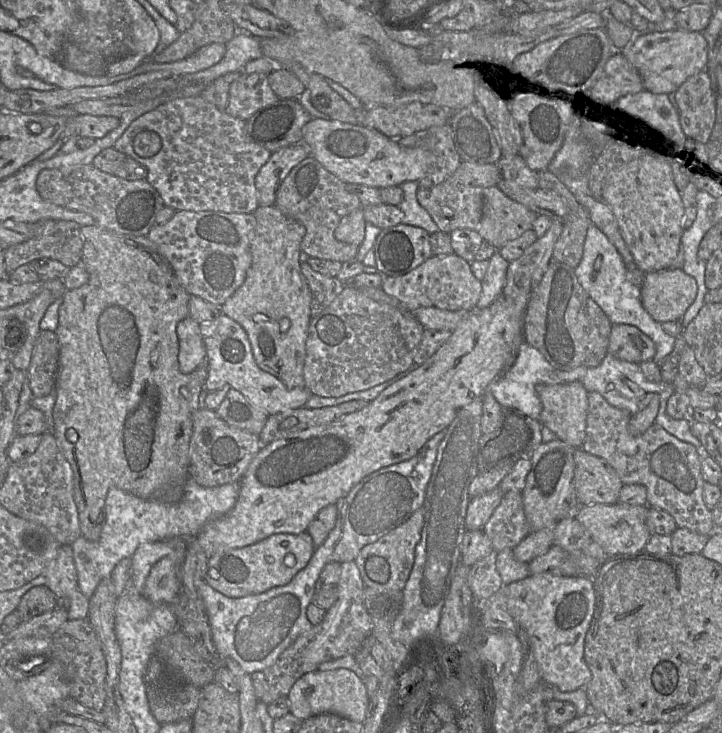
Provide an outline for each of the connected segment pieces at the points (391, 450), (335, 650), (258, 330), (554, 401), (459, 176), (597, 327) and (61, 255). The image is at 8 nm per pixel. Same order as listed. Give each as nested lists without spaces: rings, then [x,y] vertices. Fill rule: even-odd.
[[[501,295],[490,306],[472,310],[433,356],[384,389],[364,408],[329,424],[262,445],[240,480],[235,506],[227,514],[209,521],[195,536],[206,556],[209,558],[219,551],[246,547],[274,534],[305,532],[321,509],[336,504],[364,477],[414,457],[431,437],[446,430],[461,408],[483,397],[488,385],[503,373],[511,344],[520,333],[520,312]]]
[[[355,561],[341,564],[340,579],[336,588],[338,599],[326,611],[322,622],[300,635],[272,666],[250,675],[258,701],[268,705],[280,697],[288,696],[294,683],[304,674],[316,671],[321,663],[355,655],[364,640],[371,636],[372,617],[363,603],[364,583]]]
[[[259,205],[253,215],[256,224],[250,241],[251,265],[243,284],[221,305],[221,312],[239,323],[245,330],[254,359],[263,371],[277,377],[289,389],[304,388],[305,346],[311,320],[311,292],[299,261],[300,244],[305,235],[305,227],[302,223],[284,215],[275,205]]]
[[[578,382],[567,384],[539,384],[535,388],[542,404],[539,421],[556,434],[558,439],[575,449],[581,449],[586,437],[588,392]]]
[[[461,162],[457,170],[442,183],[430,189],[419,188],[417,200],[427,210],[440,231],[450,234],[456,229],[477,230],[483,213],[484,190],[497,186],[503,179],[498,164]]]
[[[551,260],[539,285],[532,291],[524,316],[524,341],[536,348],[560,371],[599,366],[608,354],[612,323],[579,283],[575,269]]]
[[[46,219],[38,222],[37,234],[31,239],[11,245],[3,250],[5,255],[5,277],[22,265],[39,258],[56,260],[67,268],[81,263],[83,238],[81,227],[74,221]]]

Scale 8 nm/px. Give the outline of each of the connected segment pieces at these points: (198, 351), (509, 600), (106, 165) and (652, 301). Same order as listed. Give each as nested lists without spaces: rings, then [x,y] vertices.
[[[186,317],[178,323],[176,332],[179,345],[179,369],[183,374],[189,374],[206,357],[206,348],[202,339],[200,326],[191,317]]]
[[[539,573],[529,575],[510,585],[503,585],[503,590],[509,614],[529,639],[542,682],[556,686],[561,692],[571,692],[585,687],[591,680],[591,672],[584,661],[584,641],[595,610],[593,578],[563,577],[550,573]]]
[[[114,147],[102,150],[92,164],[103,172],[126,180],[143,180],[147,177],[144,165]]]
[[[668,268],[644,275],[641,300],[646,311],[659,322],[678,322],[694,302],[696,280],[681,268]]]

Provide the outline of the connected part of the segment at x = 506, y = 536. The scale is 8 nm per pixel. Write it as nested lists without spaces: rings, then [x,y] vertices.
[[[505,493],[485,524],[483,531],[489,538],[493,550],[500,552],[505,548],[513,549],[530,533],[522,493]]]

